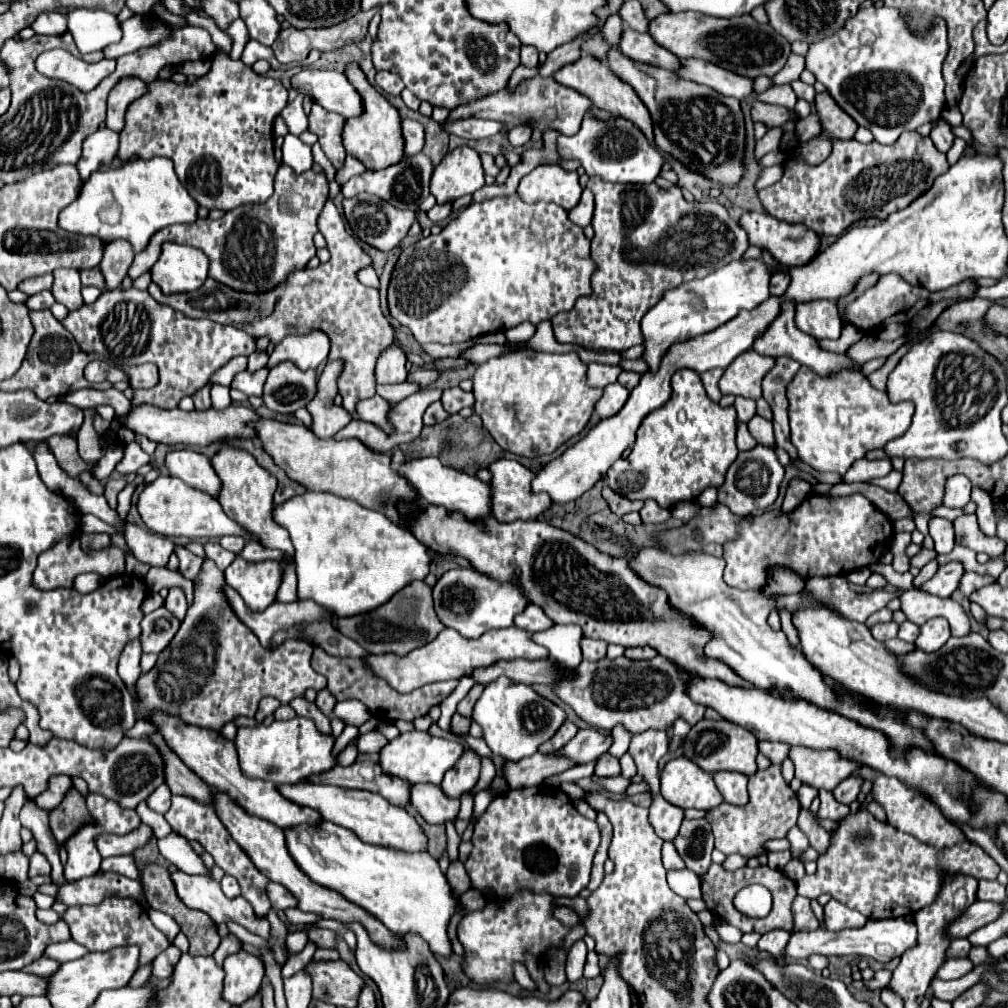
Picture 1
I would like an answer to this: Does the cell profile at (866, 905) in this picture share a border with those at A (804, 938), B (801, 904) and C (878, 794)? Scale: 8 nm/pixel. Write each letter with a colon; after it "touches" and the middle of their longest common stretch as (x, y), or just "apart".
A: touches (887, 918)
B: touches (803, 896)
C: touches (920, 840)

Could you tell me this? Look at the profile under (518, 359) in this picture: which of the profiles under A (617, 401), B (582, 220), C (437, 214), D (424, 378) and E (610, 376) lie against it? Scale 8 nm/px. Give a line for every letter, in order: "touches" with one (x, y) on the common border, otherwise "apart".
A: touches (597, 401)
B: apart
C: apart
D: apart
E: touches (588, 382)

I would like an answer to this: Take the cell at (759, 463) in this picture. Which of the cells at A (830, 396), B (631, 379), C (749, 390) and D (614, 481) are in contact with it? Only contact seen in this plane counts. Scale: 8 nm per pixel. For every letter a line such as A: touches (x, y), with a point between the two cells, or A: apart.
A: apart
B: apart
C: apart
D: touches (726, 470)

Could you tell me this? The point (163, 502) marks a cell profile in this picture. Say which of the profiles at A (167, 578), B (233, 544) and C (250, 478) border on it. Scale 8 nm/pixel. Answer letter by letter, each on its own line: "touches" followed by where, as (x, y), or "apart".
A: apart
B: touches (234, 535)
C: touches (234, 520)

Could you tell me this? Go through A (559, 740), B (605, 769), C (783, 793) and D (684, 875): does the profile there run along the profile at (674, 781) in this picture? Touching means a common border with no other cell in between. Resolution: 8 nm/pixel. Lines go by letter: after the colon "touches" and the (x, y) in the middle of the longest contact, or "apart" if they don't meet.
A: apart
B: apart
C: touches (715, 805)
D: apart

